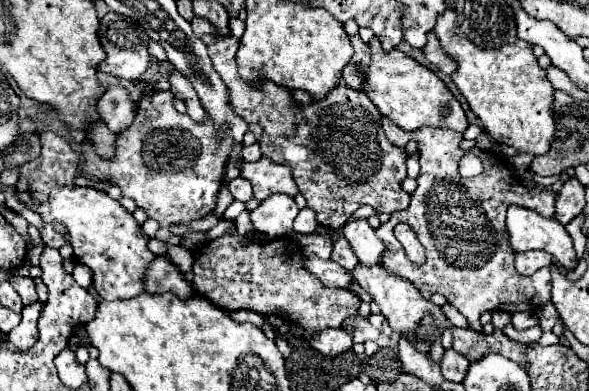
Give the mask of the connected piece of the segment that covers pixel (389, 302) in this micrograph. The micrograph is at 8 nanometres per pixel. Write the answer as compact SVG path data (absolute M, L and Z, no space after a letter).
M358 264L358 268L352 272L352 278L374 298L374 302L380 306L380 312L384 314L384 318L392 326L392 330L398 332L400 336L408 338L416 346L416 350L420 350L420 352L430 352L430 346L432 346L430 338L418 334L418 328L420 328L420 324L424 322L426 316L434 318L434 324L436 324L436 328L438 328L440 334L450 326L448 318L444 316L444 312L440 310L440 306L436 306L430 300L422 298L422 294L410 282L404 282L400 278L392 278L382 266L370 266L368 268L368 266L360 266Z

